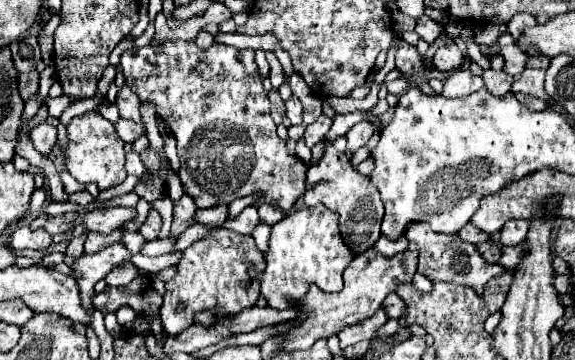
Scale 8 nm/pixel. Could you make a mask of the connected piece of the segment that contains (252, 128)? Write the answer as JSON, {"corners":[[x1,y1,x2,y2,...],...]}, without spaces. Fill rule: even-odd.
{"corners":[[166,41,162,45,146,45,140,49,128,49,122,53,120,59,120,67,122,73,126,77,126,83,132,91,138,93,140,101,150,101,156,107,156,113,166,121,166,125,172,129,172,135,176,137,176,149,178,149,178,157,180,157,180,169,178,169,178,177,182,181,184,193,188,197,192,197,194,205,198,209,206,209,206,207,214,207,214,205,230,205,234,199,252,195,252,193,262,193,266,203,272,203,276,207,280,207,282,211,290,211,292,205,296,203,298,197,304,195,306,191,306,165,302,159,298,157,290,157,286,151,286,143,276,135,276,123,270,117,270,101,268,101,268,93,262,87,262,77,258,73,258,65,254,61,254,51,252,49,236,49,236,47,226,47,226,45,212,45,210,49,200,49,194,41]]}

